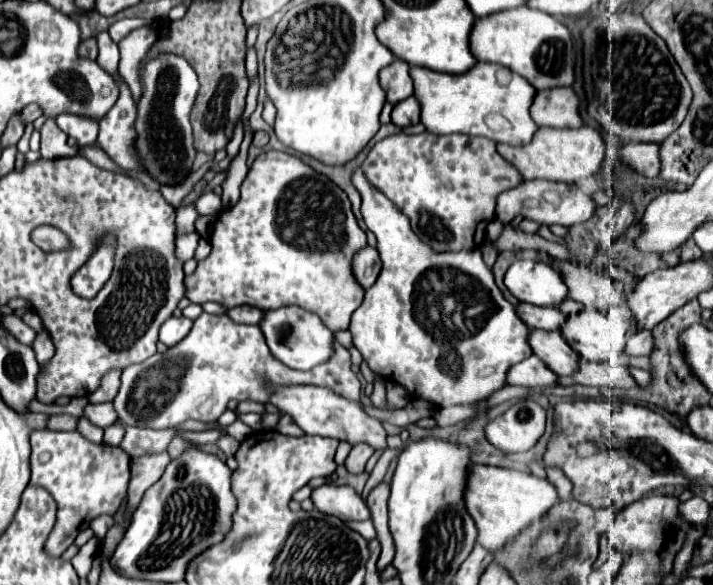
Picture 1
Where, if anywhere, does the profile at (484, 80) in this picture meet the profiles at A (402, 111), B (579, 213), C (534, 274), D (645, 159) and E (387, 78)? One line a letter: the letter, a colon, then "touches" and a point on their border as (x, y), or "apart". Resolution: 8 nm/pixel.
A: touches (420, 106)
B: apart
C: apart
D: apart
E: touches (411, 80)

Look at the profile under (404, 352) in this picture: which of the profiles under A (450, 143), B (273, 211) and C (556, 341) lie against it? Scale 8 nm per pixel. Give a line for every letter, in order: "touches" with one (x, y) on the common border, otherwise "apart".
A: touches (408, 218)
B: touches (355, 309)
C: touches (530, 342)

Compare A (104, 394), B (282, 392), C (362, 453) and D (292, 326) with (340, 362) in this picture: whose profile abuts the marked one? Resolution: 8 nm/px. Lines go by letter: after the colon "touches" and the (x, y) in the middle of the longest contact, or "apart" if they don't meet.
A: touches (119, 386)
B: touches (311, 384)
C: apart
D: touches (287, 365)

